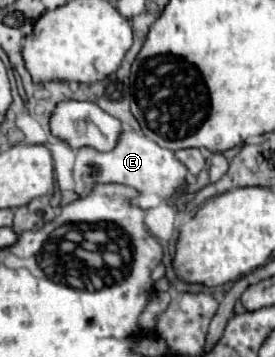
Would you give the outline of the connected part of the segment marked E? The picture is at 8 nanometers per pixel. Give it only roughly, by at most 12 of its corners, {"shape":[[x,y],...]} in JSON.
{"shape":[[131,129],[113,151],[77,151],[75,193],[121,183],[151,209],[185,183],[173,151]]}

